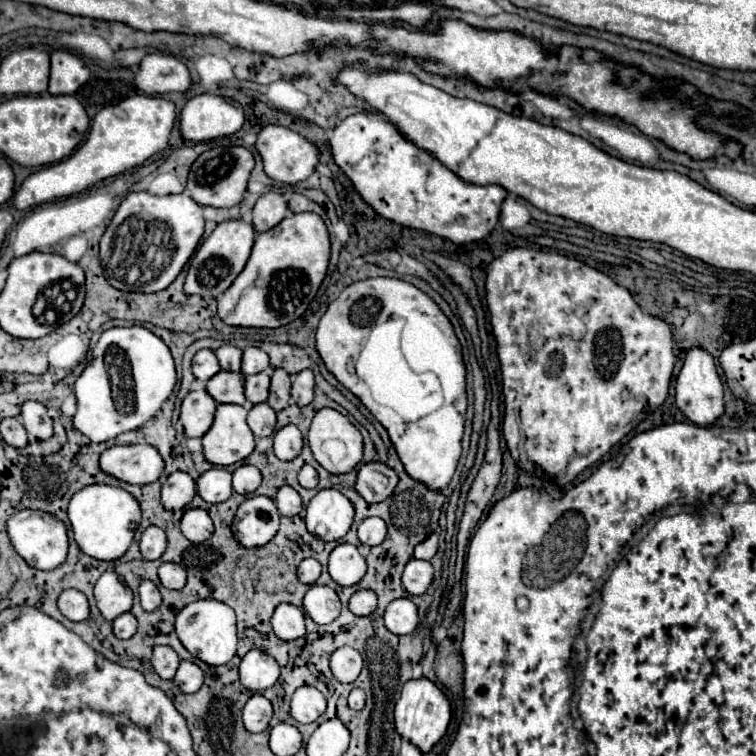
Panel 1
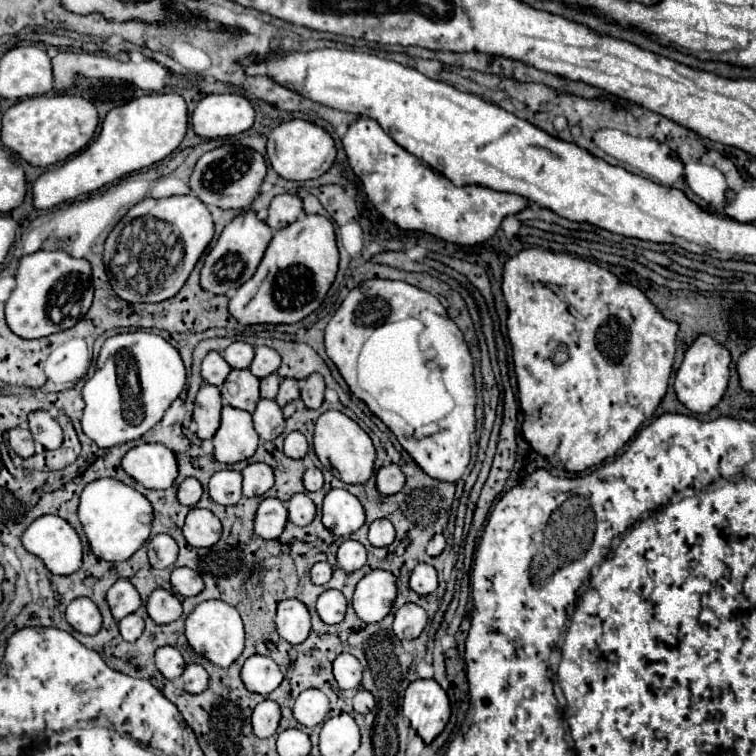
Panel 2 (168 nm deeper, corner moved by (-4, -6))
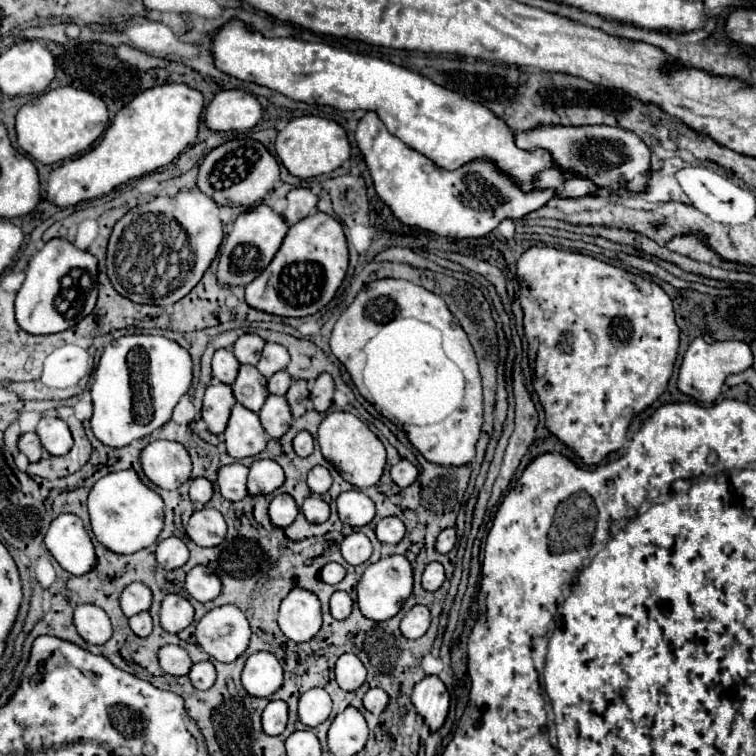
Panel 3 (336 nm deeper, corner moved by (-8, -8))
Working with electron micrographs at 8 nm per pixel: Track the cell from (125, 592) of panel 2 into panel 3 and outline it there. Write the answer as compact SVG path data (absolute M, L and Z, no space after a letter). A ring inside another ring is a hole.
M131 583L121 593L121 611L133 617L151 607L151 591L143 583Z

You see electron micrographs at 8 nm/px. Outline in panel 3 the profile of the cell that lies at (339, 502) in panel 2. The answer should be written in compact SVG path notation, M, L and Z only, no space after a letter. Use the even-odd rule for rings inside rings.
M357 489L343 491L337 497L337 513L339 513L339 521L345 527L357 529L357 527L367 525L373 519L375 503Z

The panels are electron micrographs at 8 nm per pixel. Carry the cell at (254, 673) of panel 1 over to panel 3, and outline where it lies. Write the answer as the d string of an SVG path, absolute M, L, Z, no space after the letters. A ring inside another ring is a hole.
M259 651L247 659L241 681L249 695L271 697L283 685L283 667L275 655Z

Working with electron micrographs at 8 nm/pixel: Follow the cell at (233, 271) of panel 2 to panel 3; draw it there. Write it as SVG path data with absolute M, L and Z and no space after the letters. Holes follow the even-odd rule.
M259 205L247 213L241 213L235 223L233 229L229 231L223 247L221 247L221 255L219 255L219 265L217 265L217 279L223 285L249 285L257 275L263 273L263 269L271 263L271 259L275 257L277 249L283 243L283 237L287 233L287 223L281 215L277 215L271 207L267 205Z

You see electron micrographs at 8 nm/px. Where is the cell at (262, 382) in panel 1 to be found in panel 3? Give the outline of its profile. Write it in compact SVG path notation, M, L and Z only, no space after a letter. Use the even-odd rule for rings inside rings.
M279 371L279 373L271 375L269 381L267 381L267 389L273 395L285 395L289 385L291 385L291 377L287 375L287 371Z

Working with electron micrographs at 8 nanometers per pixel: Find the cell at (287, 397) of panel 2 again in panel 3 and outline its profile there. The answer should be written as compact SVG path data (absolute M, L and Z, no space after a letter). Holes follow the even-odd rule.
M293 381L287 395L285 395L291 413L295 419L299 419L305 411L307 411L307 401L309 401L309 389L307 389L307 381Z

